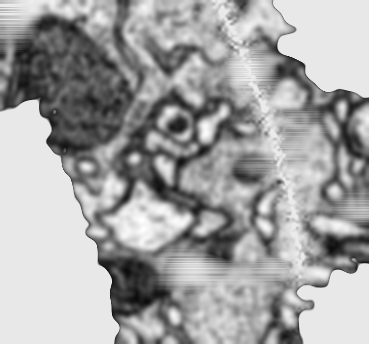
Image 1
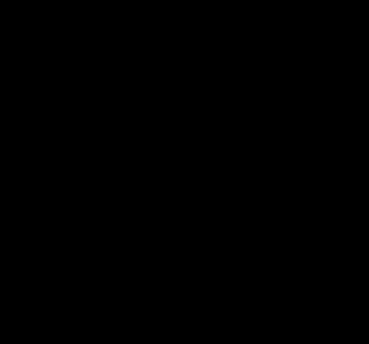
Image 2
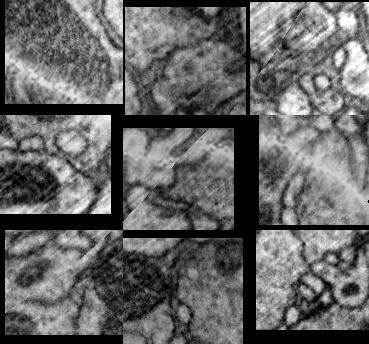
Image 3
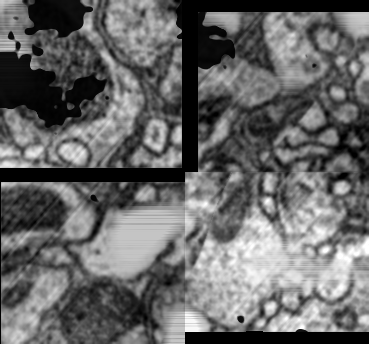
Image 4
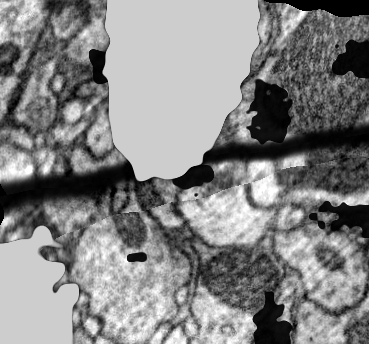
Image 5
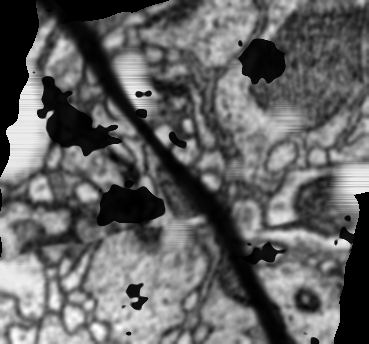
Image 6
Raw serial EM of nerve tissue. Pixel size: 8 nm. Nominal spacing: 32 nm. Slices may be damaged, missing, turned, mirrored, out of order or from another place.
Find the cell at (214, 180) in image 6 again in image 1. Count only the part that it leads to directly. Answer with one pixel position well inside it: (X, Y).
(165, 166)

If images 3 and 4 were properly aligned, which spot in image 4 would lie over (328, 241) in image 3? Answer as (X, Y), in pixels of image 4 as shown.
(308, 235)

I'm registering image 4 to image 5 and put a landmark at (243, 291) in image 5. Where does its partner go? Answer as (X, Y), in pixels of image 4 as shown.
(98, 328)

